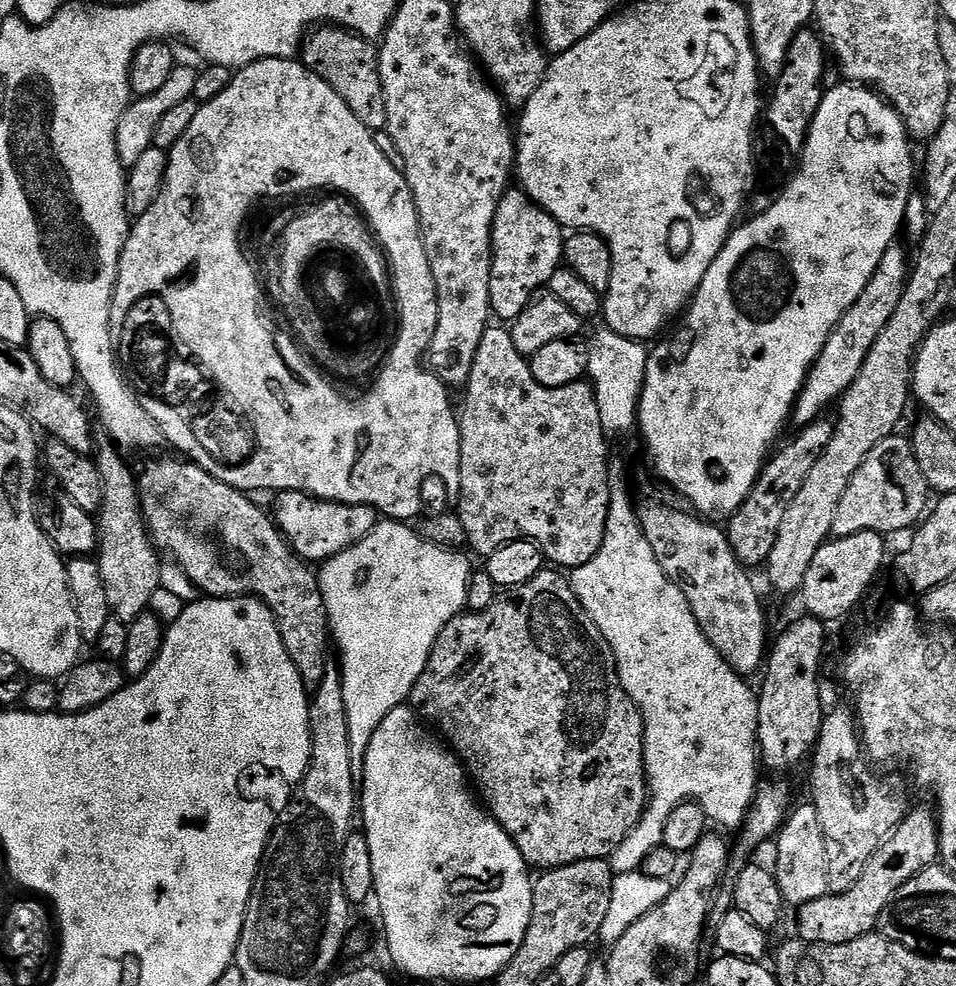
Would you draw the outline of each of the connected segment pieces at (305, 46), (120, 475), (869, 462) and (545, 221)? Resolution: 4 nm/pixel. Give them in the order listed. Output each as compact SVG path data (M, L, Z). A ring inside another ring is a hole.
M316 26L302 41L302 63L322 82L326 82L340 95L342 102L361 122L373 130L387 129L386 102L382 94L380 58L378 48L371 40L366 40L355 32L339 26Z
M100 434L94 440L94 459L104 486L104 501L98 513L100 526L100 546L98 563L102 570L102 582L106 586L108 611L124 624L145 615L148 603L161 591L160 570L161 553L144 523L144 512L140 509L140 489L138 476L123 460L121 449L113 444L107 435ZM160 555L160 556L159 556Z
M900 434L887 436L870 450L866 462L858 466L858 474L850 478L850 486L846 486L842 502L838 502L832 536L853 536L859 532L889 534L915 529L929 507L928 496L930 489L926 478L922 478L918 458L914 458L911 439L904 437L903 440Z
M523 190L505 191L492 223L492 277L490 278L491 315L497 321L511 322L526 310L533 292L547 285L550 274L561 267L565 233L562 225Z

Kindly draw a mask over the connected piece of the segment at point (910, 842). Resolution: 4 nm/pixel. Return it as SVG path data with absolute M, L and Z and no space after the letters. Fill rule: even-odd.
M915 808L905 815L903 822L900 823L900 829L881 846L878 854L874 854L874 858L864 867L864 873L860 875L858 882L850 886L850 890L834 892L814 902L806 902L798 909L795 915L796 928L800 931L797 932L799 939L808 944L841 944L877 931L880 916L888 903L896 897L898 890L902 890L902 886L906 886L906 882L910 882L910 878L914 878L922 870L933 867L940 854L940 825L937 817L933 813L931 816L924 808Z

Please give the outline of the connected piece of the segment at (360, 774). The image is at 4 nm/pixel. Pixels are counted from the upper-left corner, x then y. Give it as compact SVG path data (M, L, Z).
M384 518L374 526L374 530L370 530L370 534L366 534L366 538L362 538L362 542L358 542L344 550L342 554L323 561L319 565L318 579L324 605L328 611L330 636L334 641L335 647L336 644L340 647L338 667L340 677L342 678L342 698L346 698L346 726L350 726L350 766L352 767L352 777L357 782L364 779L364 759L366 758L366 750L370 746L370 738L374 738L374 730L378 730L382 718L386 718L386 714L390 714L390 710L401 707L411 697L418 678L426 670L428 659L438 642L438 638L442 634L442 630L451 620L456 619L457 616L461 615L468 608L468 587L471 584L474 568L468 565L466 557L460 555L464 554L461 554L459 551L442 550L438 546L426 542L420 537L419 531L407 523Z

